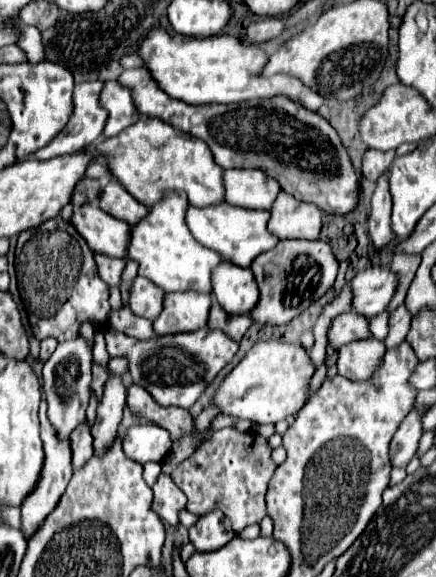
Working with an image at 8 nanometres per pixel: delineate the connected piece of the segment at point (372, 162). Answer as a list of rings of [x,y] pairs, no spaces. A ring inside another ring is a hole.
[[[368,149],[362,157],[362,175],[368,181],[376,181],[386,169],[390,169],[394,161],[394,151],[376,151]]]

